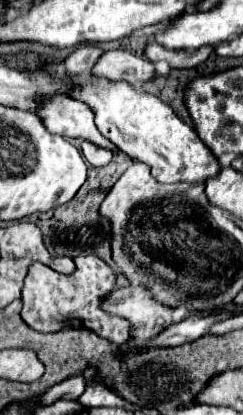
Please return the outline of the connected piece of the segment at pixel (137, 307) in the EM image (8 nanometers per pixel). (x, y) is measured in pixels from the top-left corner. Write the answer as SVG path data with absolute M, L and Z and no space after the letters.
M143 285L115 289L109 299L105 299L103 309L125 317L131 323L131 337L135 337L137 343L155 339L167 325L173 323L173 307L159 303Z

